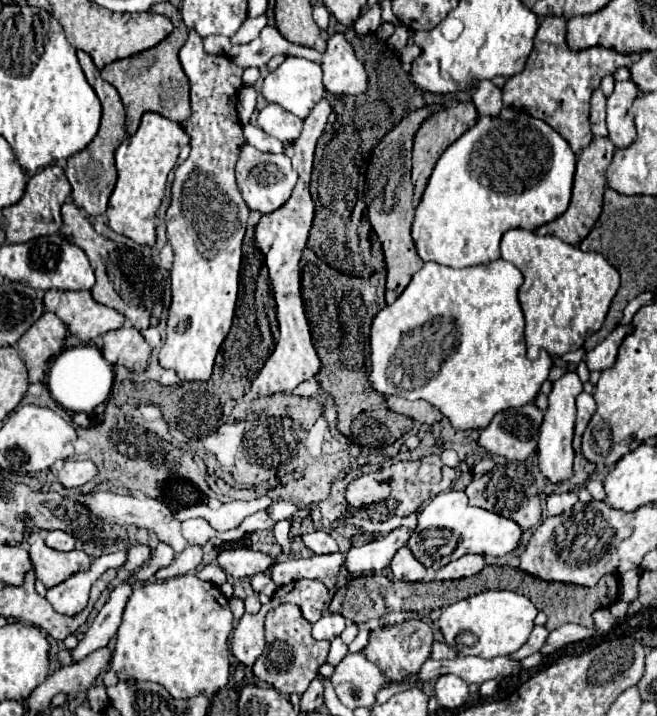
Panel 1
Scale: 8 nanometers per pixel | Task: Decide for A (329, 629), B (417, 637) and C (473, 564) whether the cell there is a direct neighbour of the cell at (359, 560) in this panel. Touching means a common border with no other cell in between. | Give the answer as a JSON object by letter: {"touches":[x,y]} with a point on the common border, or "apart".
{"A":"apart","B":"apart","C":"apart"}

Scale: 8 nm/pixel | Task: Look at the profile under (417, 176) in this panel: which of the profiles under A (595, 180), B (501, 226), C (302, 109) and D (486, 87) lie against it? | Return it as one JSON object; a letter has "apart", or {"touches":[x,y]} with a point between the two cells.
{"A":"apart","B":{"touches":[441,155]},"C":"apart","D":{"touches":[475,108]}}

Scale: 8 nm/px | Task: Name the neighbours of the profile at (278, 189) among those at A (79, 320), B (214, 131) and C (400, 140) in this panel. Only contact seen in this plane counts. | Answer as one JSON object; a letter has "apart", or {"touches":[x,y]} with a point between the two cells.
{"A":"apart","B":{"touches":[235,179]},"C":"apart"}

